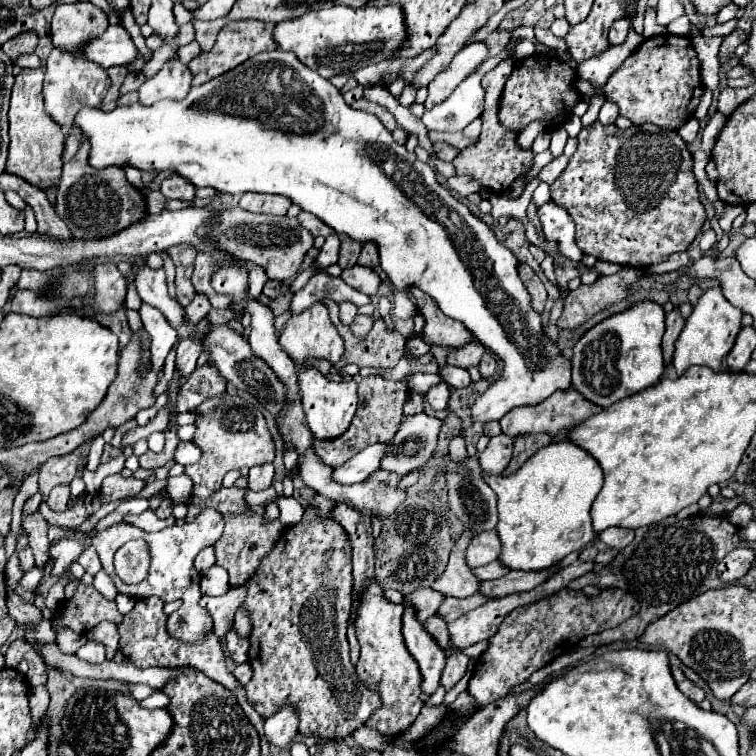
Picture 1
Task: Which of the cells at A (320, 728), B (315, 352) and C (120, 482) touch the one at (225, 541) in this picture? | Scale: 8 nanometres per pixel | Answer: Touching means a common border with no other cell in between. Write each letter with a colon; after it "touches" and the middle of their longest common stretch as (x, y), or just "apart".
A: touches (263, 558)
B: apart
C: apart

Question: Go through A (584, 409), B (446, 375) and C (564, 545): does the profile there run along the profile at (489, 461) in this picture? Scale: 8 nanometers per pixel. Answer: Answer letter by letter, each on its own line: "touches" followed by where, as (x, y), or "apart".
A: touches (507, 435)
B: apart
C: touches (491, 473)

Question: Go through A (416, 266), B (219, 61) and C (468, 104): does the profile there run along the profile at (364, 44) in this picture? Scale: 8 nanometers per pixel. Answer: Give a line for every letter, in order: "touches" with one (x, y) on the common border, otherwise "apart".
A: touches (303, 63)
B: touches (272, 38)
C: apart

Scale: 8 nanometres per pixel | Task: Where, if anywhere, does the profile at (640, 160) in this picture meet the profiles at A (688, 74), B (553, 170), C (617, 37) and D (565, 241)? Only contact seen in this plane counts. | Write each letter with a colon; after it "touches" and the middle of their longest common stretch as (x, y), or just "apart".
A: touches (655, 124)
B: touches (562, 170)
C: apart
D: touches (574, 223)

